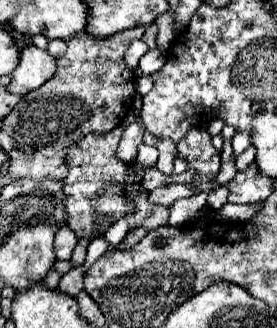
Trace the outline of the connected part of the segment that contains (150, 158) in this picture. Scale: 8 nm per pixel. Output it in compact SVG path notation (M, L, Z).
M140 144L140 156L142 158L138 158L138 162L142 164L142 166L146 166L146 168L150 168L150 166L154 166L156 164L156 160L158 160L158 150L154 148L154 146L150 146L150 144Z

